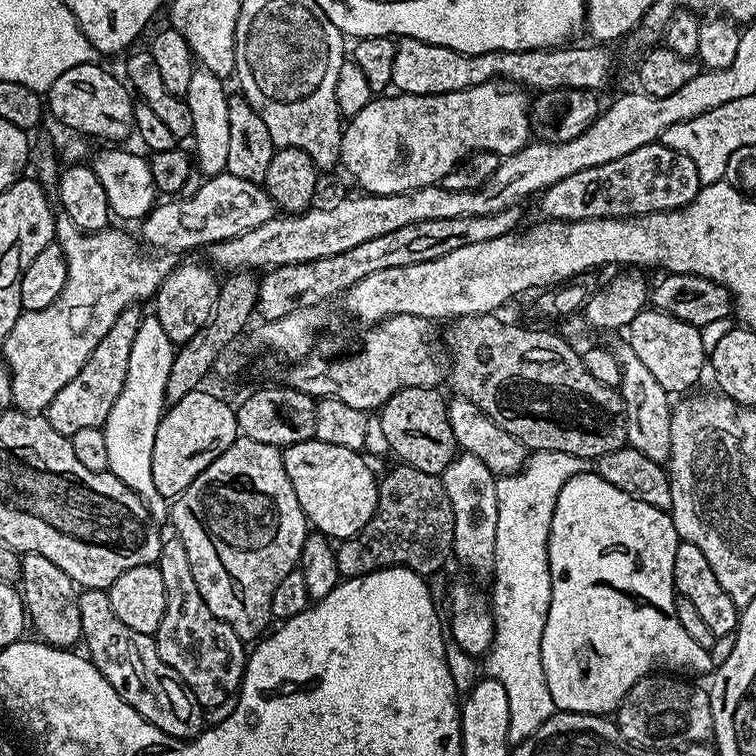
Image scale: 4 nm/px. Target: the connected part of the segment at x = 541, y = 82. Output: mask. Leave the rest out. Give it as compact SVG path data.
M404 38L396 46L391 87L397 93L410 96L437 96L500 81L511 82L524 90L533 88L536 94L559 88L591 92L606 87L612 76L612 56L607 52L609 49L604 46L568 47L572 46L502 50L467 56L464 52L455 52L430 42Z

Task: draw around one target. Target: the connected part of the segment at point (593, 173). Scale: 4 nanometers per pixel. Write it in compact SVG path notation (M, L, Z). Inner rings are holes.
M662 143L638 146L638 150L630 150L630 154L622 154L622 158L614 158L614 162L606 162L602 166L594 166L590 170L578 170L578 174L570 174L570 178L562 178L562 182L554 182L554 186L545 188L539 193L541 217L549 220L593 220L607 216L645 216L651 212L670 212L673 208L684 208L701 190L698 170L694 170L694 162L686 158L686 154L676 152Z

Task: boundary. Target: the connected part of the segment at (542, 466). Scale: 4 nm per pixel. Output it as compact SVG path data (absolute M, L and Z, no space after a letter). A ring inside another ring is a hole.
M532 452L525 460L520 471L497 479L498 490L498 534L494 538L494 558L496 567L490 573L492 592L490 591L490 607L492 610L492 645L489 646L482 660L482 668L487 679L502 682L506 690L506 698L510 702L510 730L508 743L520 744L546 718L558 711L554 698L550 698L550 686L546 686L546 670L542 670L542 630L546 630L546 614L550 610L550 558L548 557L548 539L550 538L550 522L554 518L554 506L558 502L558 494L562 486L574 474L589 471L589 461L562 454L561 452Z

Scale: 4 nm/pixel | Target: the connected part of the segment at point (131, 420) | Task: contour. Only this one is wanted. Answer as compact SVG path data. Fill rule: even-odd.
M155 314L141 317L137 337L130 346L129 369L125 385L114 402L113 409L104 423L106 450L109 452L108 469L119 481L143 498L153 521L167 519L167 499L157 494L153 480L154 439L161 418L166 411L165 390L173 366L176 345L170 342L166 330L159 324Z

